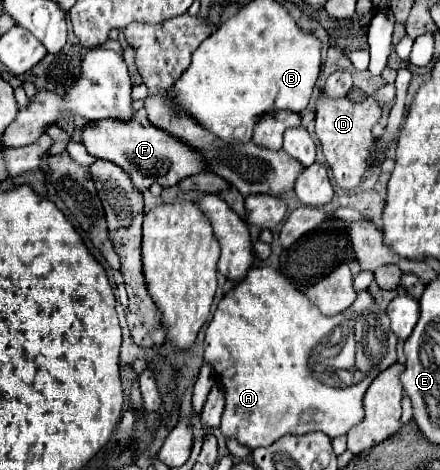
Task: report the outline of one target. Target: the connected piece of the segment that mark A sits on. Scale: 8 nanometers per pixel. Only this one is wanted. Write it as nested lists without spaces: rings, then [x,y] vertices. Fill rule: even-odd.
[[[256,267],[218,303],[204,337],[204,361],[212,367],[218,385],[224,383],[226,405],[220,423],[224,439],[236,439],[240,445],[256,449],[272,445],[282,435],[308,431],[322,431],[332,439],[346,435],[364,419],[362,397],[368,385],[378,373],[396,363],[396,337],[390,331],[386,313],[368,293],[360,293],[344,313],[326,317],[284,275],[270,267]],[[356,373],[360,373],[360,381],[356,381]]]

